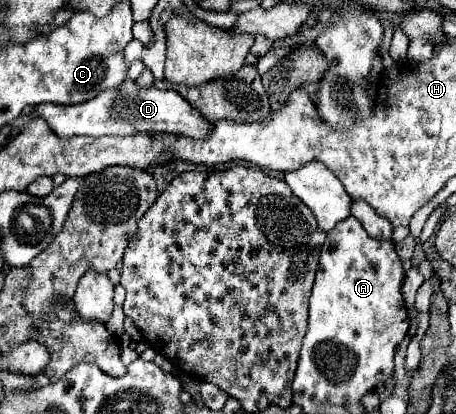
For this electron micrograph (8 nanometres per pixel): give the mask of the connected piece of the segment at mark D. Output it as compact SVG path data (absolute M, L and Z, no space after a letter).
M123 81L115 89L107 89L93 97L91 101L79 105L39 105L37 115L43 117L49 127L59 137L75 137L75 135L89 135L89 137L103 137L103 135L137 135L137 133L173 133L173 135L189 135L189 137L205 137L211 129L199 111L195 111L177 91L173 89L157 89L149 87L143 89L135 81Z

